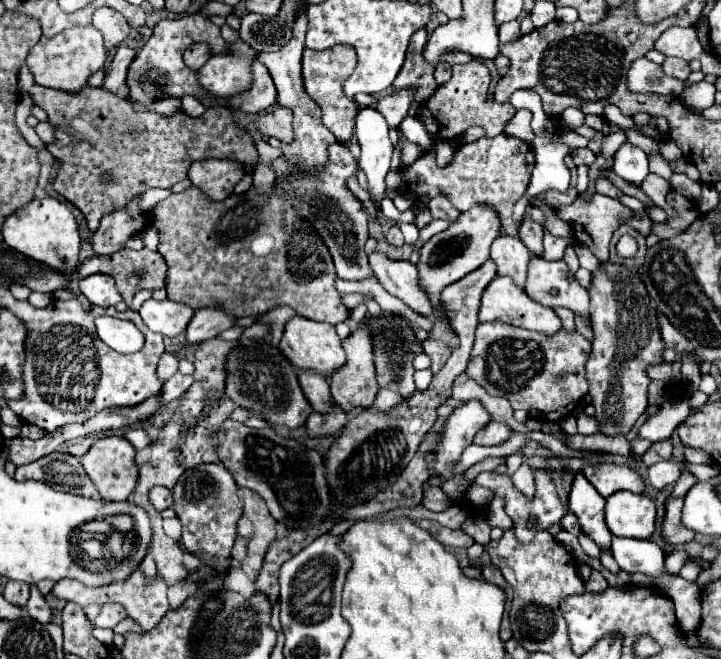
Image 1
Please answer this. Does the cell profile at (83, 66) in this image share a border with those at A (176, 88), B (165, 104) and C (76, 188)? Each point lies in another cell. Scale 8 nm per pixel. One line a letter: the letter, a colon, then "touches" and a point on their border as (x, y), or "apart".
A: apart
B: apart
C: touches (61, 89)

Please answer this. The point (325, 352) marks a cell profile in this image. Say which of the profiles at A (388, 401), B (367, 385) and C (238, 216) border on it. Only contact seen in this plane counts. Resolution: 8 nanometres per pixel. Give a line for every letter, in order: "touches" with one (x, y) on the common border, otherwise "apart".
A: apart
B: touches (345, 362)
C: touches (315, 321)

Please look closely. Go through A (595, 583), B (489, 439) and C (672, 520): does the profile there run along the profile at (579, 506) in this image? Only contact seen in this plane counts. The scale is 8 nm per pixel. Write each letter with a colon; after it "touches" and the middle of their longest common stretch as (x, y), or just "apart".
A: apart
B: apart
C: apart

